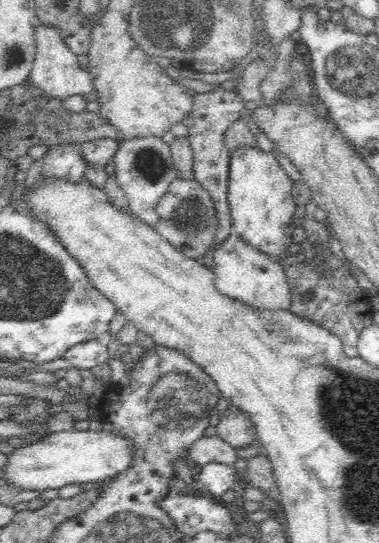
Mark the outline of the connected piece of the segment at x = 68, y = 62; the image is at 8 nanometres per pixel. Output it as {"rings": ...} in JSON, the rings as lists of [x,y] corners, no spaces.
{"rings":[[[35,24],[33,28],[36,42],[36,53],[34,63],[29,73],[28,81],[40,88],[47,96],[65,100],[72,96],[86,95],[95,90],[93,75],[88,67],[79,65],[77,56],[67,48],[65,42],[61,41],[59,29],[49,26]]]}

